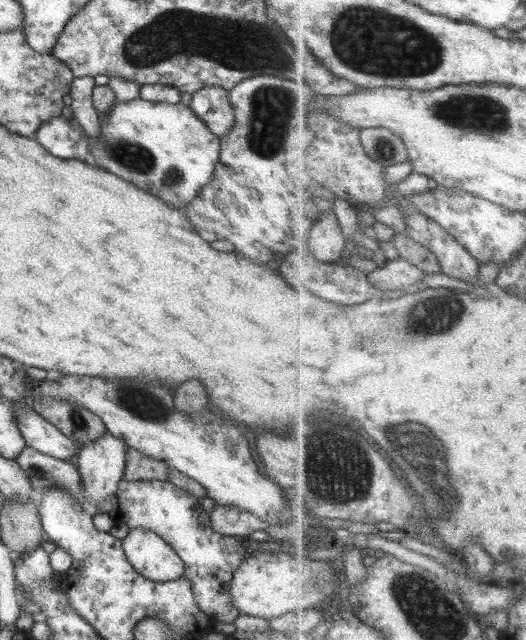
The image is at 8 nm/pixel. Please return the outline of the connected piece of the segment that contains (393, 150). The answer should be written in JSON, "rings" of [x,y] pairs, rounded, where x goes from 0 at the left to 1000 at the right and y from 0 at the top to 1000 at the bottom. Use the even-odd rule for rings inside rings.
{"rings":[[[692,200],[688,214],[700,242],[734,261],[779,250],[774,222],[740,200]]]}

